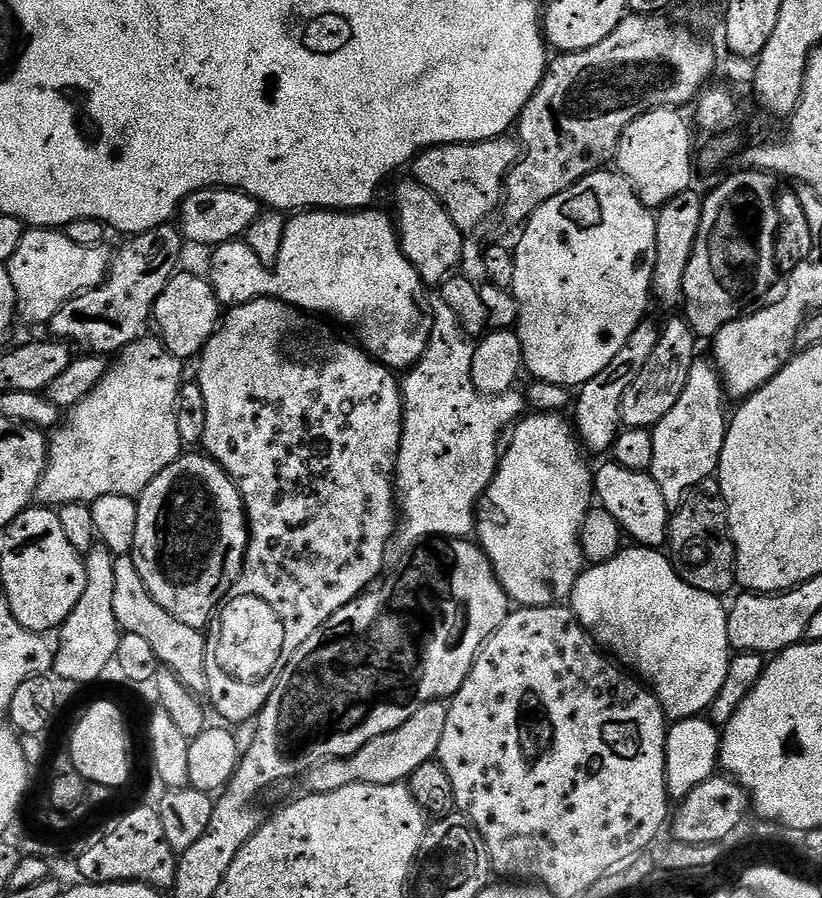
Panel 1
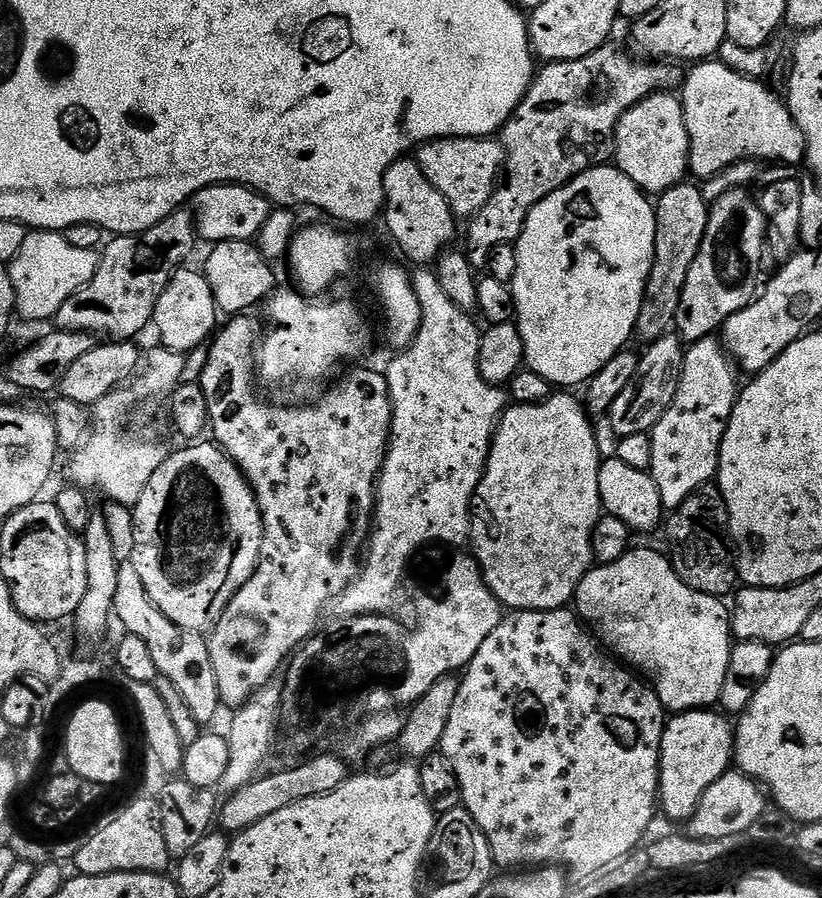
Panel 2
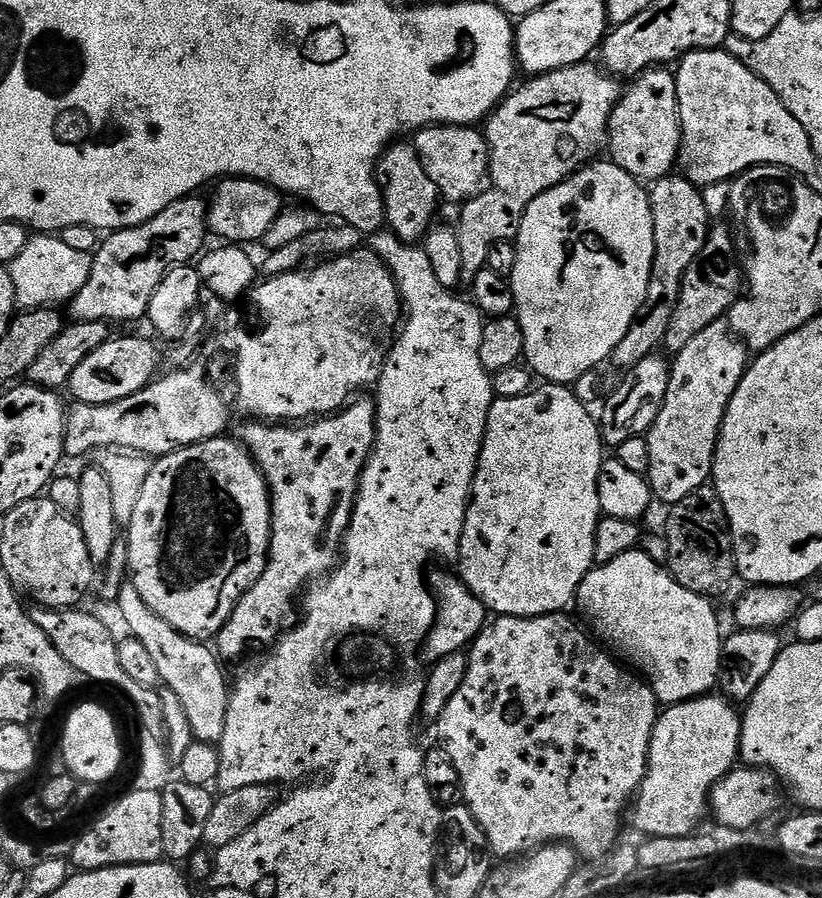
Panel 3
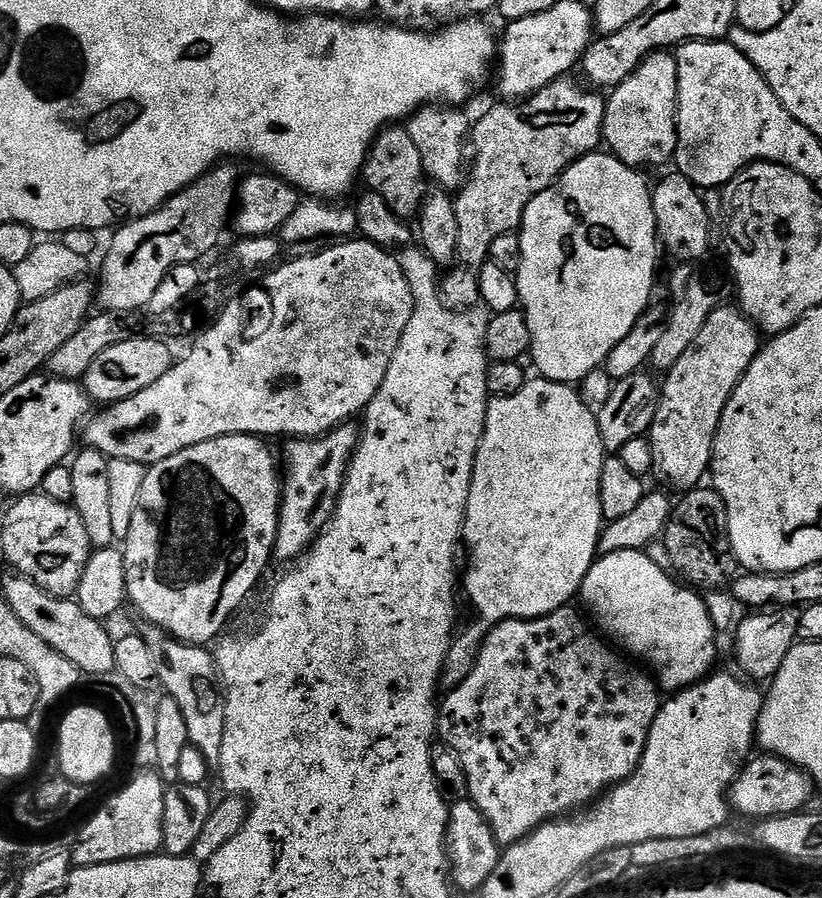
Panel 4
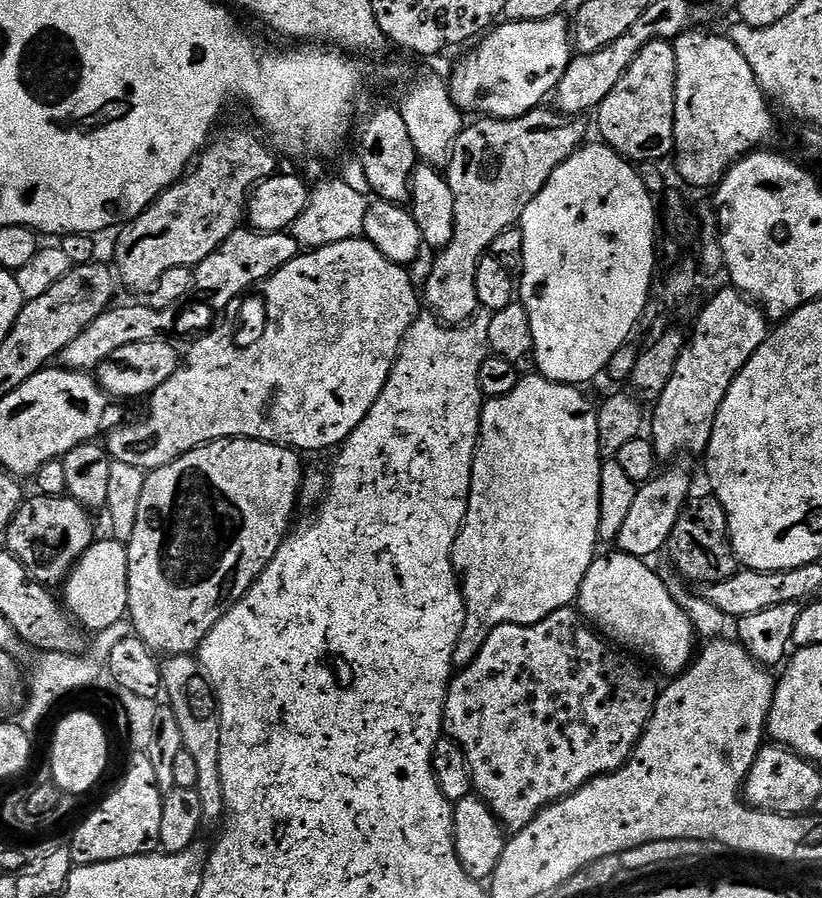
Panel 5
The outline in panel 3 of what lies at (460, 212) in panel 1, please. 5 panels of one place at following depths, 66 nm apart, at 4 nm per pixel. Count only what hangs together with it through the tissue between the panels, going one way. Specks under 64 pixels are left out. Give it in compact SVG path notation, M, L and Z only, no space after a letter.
M433 124L421 128L414 136L414 147L422 162L422 170L438 186L441 197L455 206L479 196L485 191L488 175L488 142L476 126Z

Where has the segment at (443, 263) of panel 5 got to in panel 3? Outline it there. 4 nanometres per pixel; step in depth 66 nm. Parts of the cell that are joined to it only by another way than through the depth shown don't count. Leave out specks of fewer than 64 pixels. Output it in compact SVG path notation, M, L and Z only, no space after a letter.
M585 62L544 72L540 76L525 79L520 89L509 91L496 111L487 117L482 131L488 142L488 175L490 187L479 196L467 201L459 209L458 246L462 246L462 274L465 278L477 276L488 263L490 246L503 240L515 241L522 218L534 202L546 190L558 186L563 180L593 163L608 143L608 123L614 106L620 101L622 84L599 63Z

